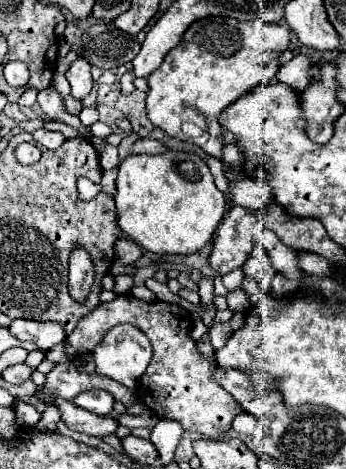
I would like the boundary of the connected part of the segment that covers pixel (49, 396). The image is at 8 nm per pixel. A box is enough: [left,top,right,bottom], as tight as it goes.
[36,387,118,437]

